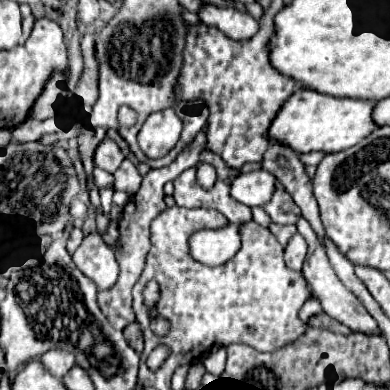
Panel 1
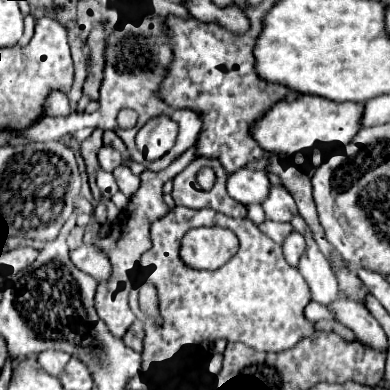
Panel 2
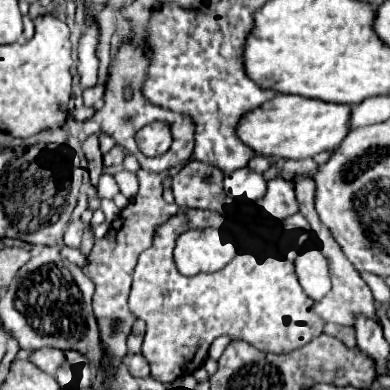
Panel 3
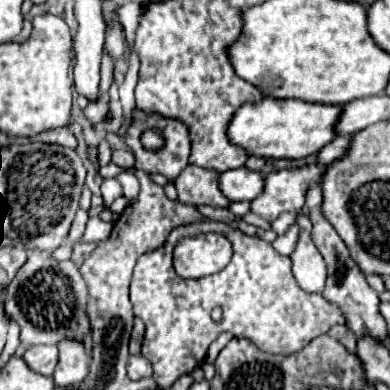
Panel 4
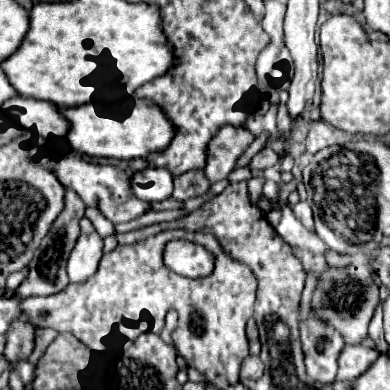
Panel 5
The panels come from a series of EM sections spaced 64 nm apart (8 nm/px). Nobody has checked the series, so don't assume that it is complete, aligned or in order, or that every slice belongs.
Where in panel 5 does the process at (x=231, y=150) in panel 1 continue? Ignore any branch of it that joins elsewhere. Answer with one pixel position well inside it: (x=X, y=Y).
(x=216, y=39)

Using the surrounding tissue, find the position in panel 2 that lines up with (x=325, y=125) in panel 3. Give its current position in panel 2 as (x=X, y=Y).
(x=325, y=125)

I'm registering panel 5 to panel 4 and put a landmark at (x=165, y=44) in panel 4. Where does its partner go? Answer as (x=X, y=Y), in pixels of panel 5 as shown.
(x=224, y=44)

